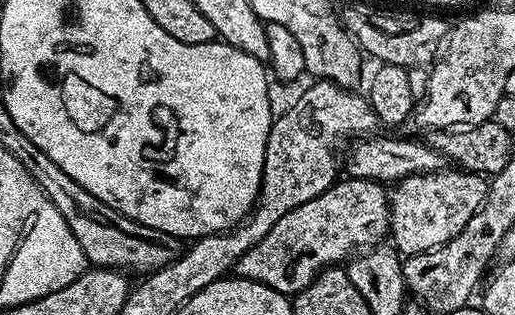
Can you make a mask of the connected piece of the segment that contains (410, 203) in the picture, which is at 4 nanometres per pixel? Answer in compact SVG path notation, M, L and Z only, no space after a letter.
M467 171L410 175L390 189L390 241L401 255L425 253L446 244L479 213L489 182L481 174Z

